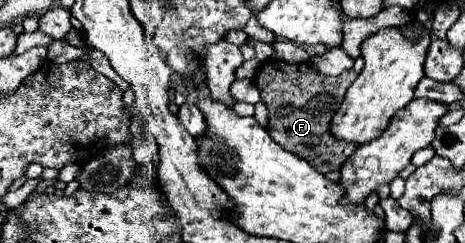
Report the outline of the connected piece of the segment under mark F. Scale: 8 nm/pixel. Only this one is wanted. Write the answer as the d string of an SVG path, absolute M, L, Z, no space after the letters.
M270 59L268 65L262 65L260 71L256 73L256 85L260 89L260 95L262 95L262 101L268 105L268 133L270 137L282 145L286 151L306 159L316 171L320 171L322 175L328 173L328 171L334 171L334 169L340 169L342 163L356 151L356 145L348 145L344 141L338 141L332 137L330 133L330 119L332 115L336 113L336 107L342 103L342 97L346 93L346 89L352 85L352 81L356 79L358 75L350 69L338 77L328 77L324 79L324 75L314 75L314 71L308 71L308 65L306 63L300 63L300 65L290 65L290 63L284 63L284 61L278 61L278 59Z

